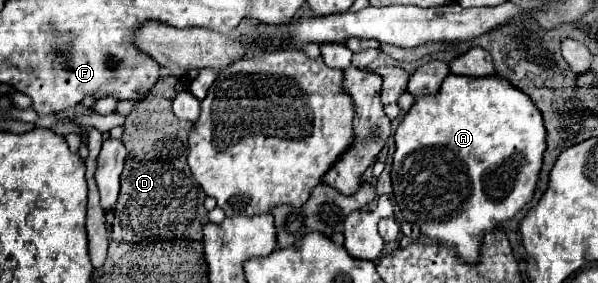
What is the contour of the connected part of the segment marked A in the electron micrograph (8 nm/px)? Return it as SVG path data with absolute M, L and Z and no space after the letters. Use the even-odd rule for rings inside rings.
M449 73L445 77L445 81L441 83L441 89L431 95L431 97L419 97L413 107L407 111L407 115L403 117L403 121L399 123L397 131L395 131L395 143L397 143L397 151L393 155L393 193L395 193L395 203L401 207L403 219L409 223L415 223L421 233L425 233L431 239L443 241L447 245L453 245L459 253L461 259L465 259L467 263L475 263L479 257L479 241L483 237L483 233L495 229L499 223L511 219L515 213L519 213L527 201L531 201L533 191L537 187L537 177L539 177L539 169L543 163L543 149L545 149L545 129L543 129L543 121L539 117L539 113L535 111L535 105L531 103L531 99L525 93L519 93L513 85L507 85L507 81L503 81L503 77L463 77L463 75L453 75Z

